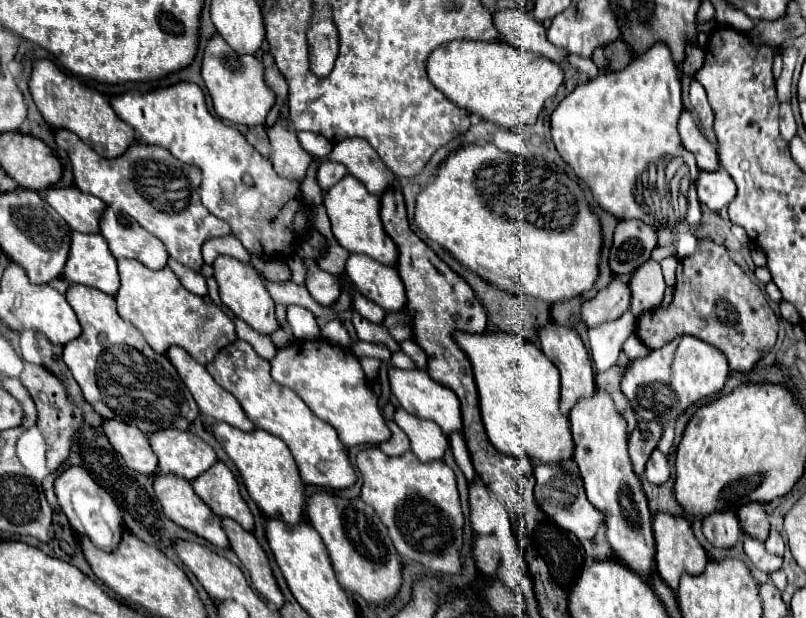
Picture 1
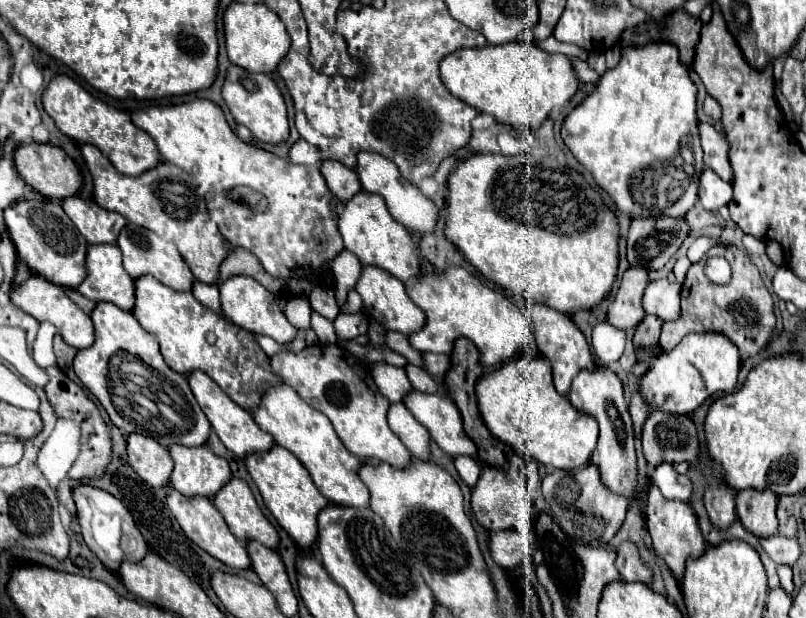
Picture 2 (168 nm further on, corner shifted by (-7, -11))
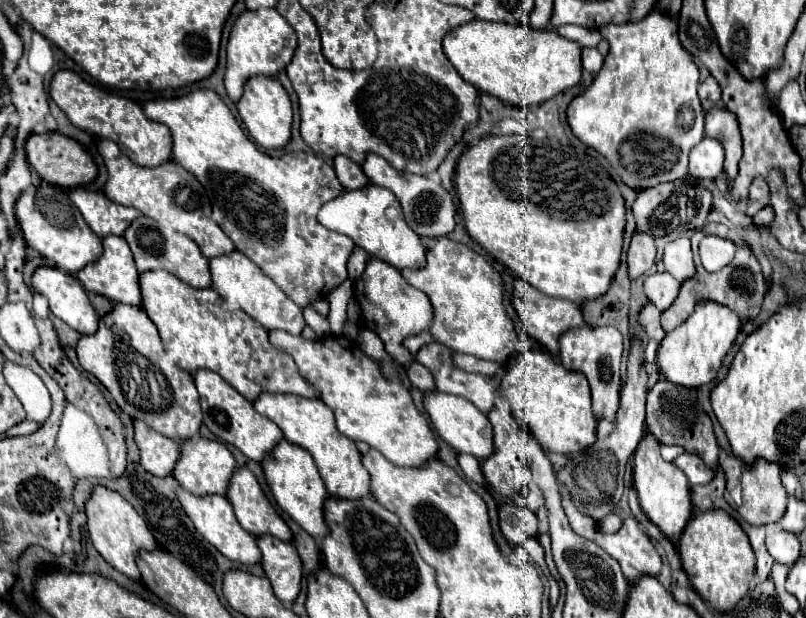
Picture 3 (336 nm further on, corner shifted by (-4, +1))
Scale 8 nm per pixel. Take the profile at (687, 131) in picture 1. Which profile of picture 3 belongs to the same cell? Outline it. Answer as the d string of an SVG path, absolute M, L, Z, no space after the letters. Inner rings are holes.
M710 109L706 113L706 133L720 139L724 145L724 173L732 181L738 175L738 163L742 157L742 137L738 119L728 109Z

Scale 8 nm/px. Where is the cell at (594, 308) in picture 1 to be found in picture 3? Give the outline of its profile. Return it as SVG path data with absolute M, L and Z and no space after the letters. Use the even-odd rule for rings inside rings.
M634 231L632 241L630 241L630 249L628 249L628 273L630 279L636 279L640 275L644 275L656 259L656 243L654 237L642 231Z

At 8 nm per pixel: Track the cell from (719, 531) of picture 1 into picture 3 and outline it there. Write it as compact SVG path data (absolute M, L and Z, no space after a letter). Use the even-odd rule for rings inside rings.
M660 379L652 389L648 389L646 399L646 429L648 433L664 443L664 437L668 445L682 445L688 453L696 453L704 459L706 465L716 467L718 465L718 443L712 429L710 417L704 413L702 405L696 399L694 389L676 387L674 383L668 383L666 379Z

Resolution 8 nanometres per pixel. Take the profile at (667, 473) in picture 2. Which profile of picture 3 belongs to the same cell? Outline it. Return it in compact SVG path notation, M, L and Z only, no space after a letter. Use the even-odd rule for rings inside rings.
M682 453L676 457L676 467L684 471L684 475L688 477L690 485L706 485L714 479L716 469L714 467L706 467L706 463L692 453Z

